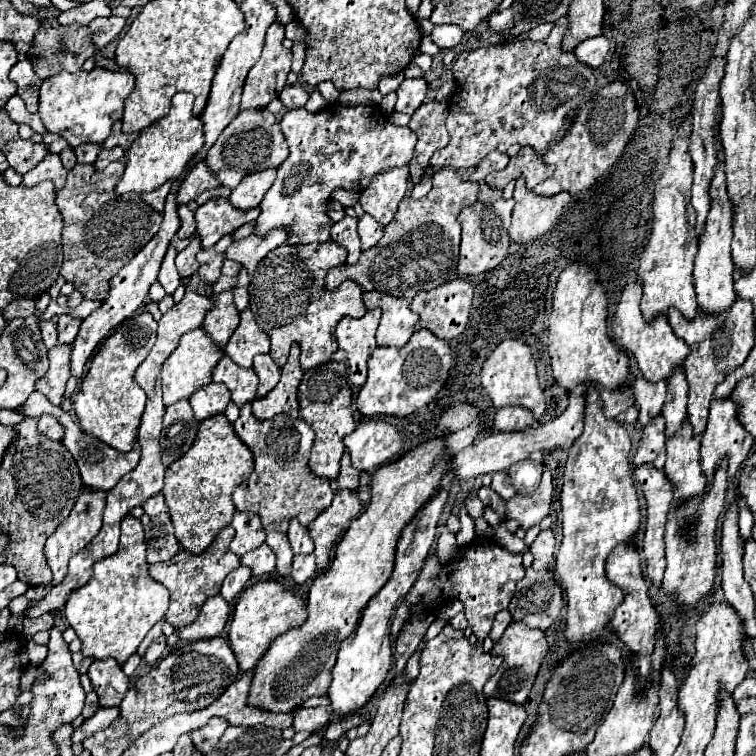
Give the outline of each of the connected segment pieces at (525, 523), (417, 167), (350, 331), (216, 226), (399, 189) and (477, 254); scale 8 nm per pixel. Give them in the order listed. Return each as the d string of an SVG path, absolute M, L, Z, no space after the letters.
M545 471L541 485L531 495L515 495L513 499L507 501L505 515L507 519L519 521L523 529L529 529L531 525L541 523L543 517L549 515L551 497L553 497L553 479L551 473Z
M431 101L423 103L409 121L409 129L417 135L417 145L413 159L409 161L411 169L411 181L419 183L421 175L425 173L425 167L429 165L429 159L433 153L443 149L449 141L449 133L445 127L445 119L449 113L447 103Z
M379 309L367 311L361 319L343 317L337 325L339 349L347 353L347 371L353 385L361 387L367 379L367 359L377 347L375 331L379 325Z
M219 197L219 199L209 199L205 205L201 205L195 211L195 219L197 219L197 233L201 237L201 245L203 249L213 247L221 237L231 235L233 231L237 231L241 225L251 223L259 217L259 207L249 209L249 211L241 211L235 209L229 199Z
M397 167L375 177L371 185L361 191L359 203L363 211L373 215L379 223L387 225L395 217L397 205L401 203L407 191L407 179L409 179L407 167Z
M501 199L495 203L481 203L463 209L459 213L459 223L463 227L463 239L461 239L461 255L457 271L461 275L479 275L495 269L505 257L507 249L511 245L509 233L505 227L501 227Z

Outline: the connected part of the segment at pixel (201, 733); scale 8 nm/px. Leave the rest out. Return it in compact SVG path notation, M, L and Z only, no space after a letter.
M211 717L211 721L203 729L197 729L195 733L191 733L191 739L201 753L209 753L217 745L219 737L227 727L229 727L229 721L223 721L221 717Z

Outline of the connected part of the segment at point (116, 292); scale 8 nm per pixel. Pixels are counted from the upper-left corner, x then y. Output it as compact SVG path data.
M177 177L173 181L173 187L171 187L171 193L167 195L167 201L165 201L165 211L163 211L163 223L161 223L161 229L159 233L127 263L123 265L123 269L119 269L119 273L111 279L111 291L107 295L107 299L101 303L99 309L95 309L83 323L81 323L81 329L79 329L79 335L73 343L73 353L71 353L71 373L75 377L81 377L83 375L83 367L87 363L87 359L91 357L93 349L113 331L113 327L117 327L121 321L125 321L127 317L133 315L135 309L139 309L145 299L147 299L147 293L149 293L149 287L153 281L157 281L157 273L159 273L159 267L161 267L161 261L165 257L165 251L171 243L171 239L175 237L175 233L179 231L179 215L177 215L177 191L179 191L179 185L183 183L183 177Z

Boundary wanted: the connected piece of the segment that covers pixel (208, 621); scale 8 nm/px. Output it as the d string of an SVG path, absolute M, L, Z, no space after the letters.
M221 595L209 597L207 603L203 605L199 617L191 625L177 629L177 635L179 635L179 639L185 639L185 641L217 637L225 629L229 617L231 617L229 603Z

